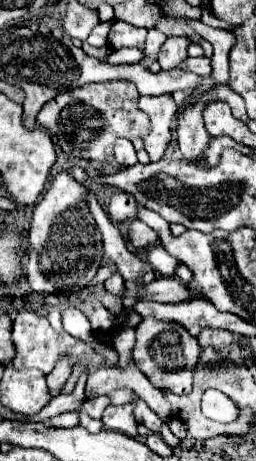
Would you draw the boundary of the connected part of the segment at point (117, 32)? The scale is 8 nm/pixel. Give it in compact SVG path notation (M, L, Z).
M115 21L109 31L109 45L113 49L121 49L121 47L145 49L145 37L147 37L147 29L139 29L129 23Z

